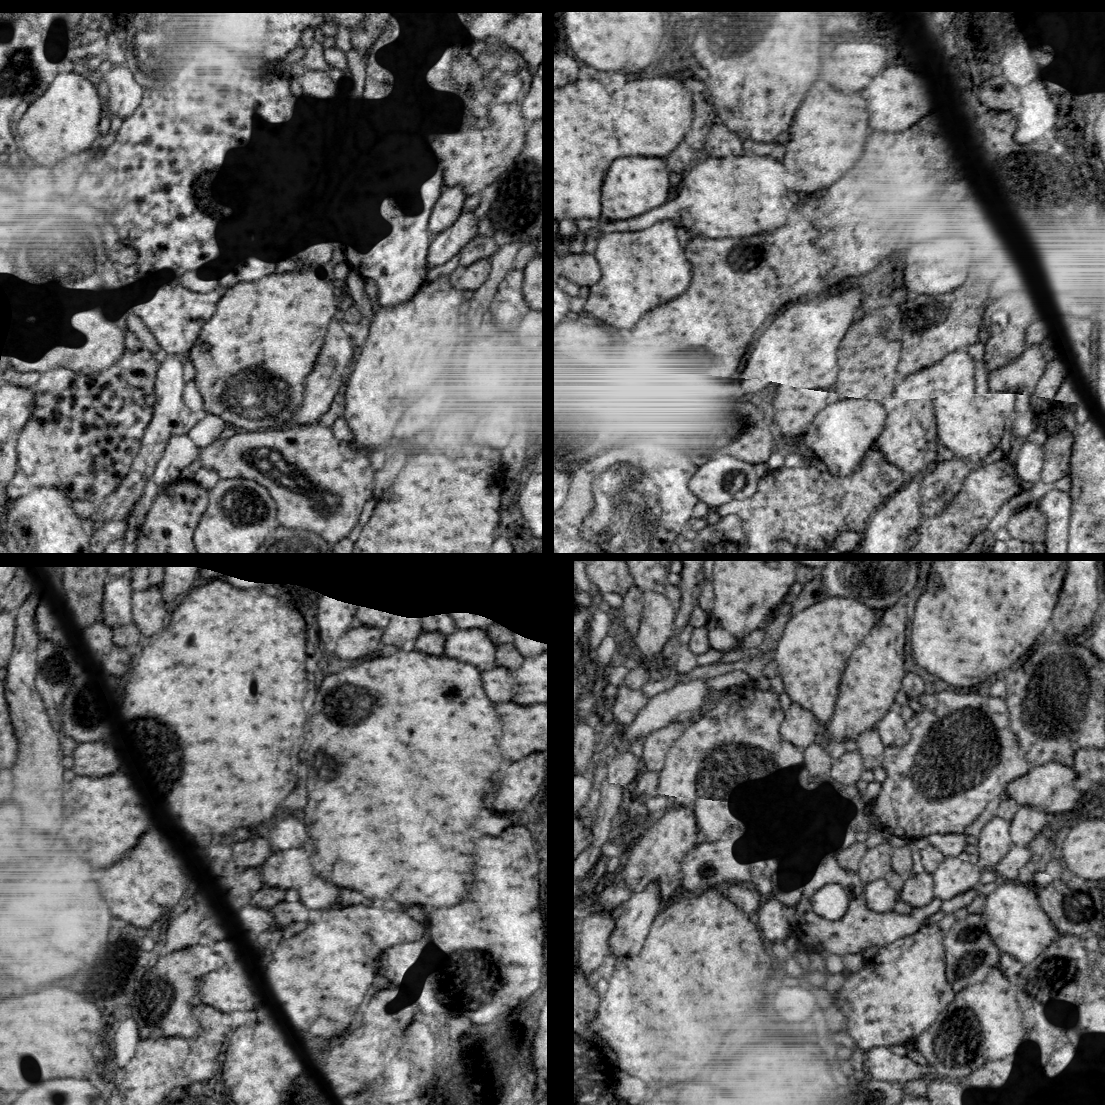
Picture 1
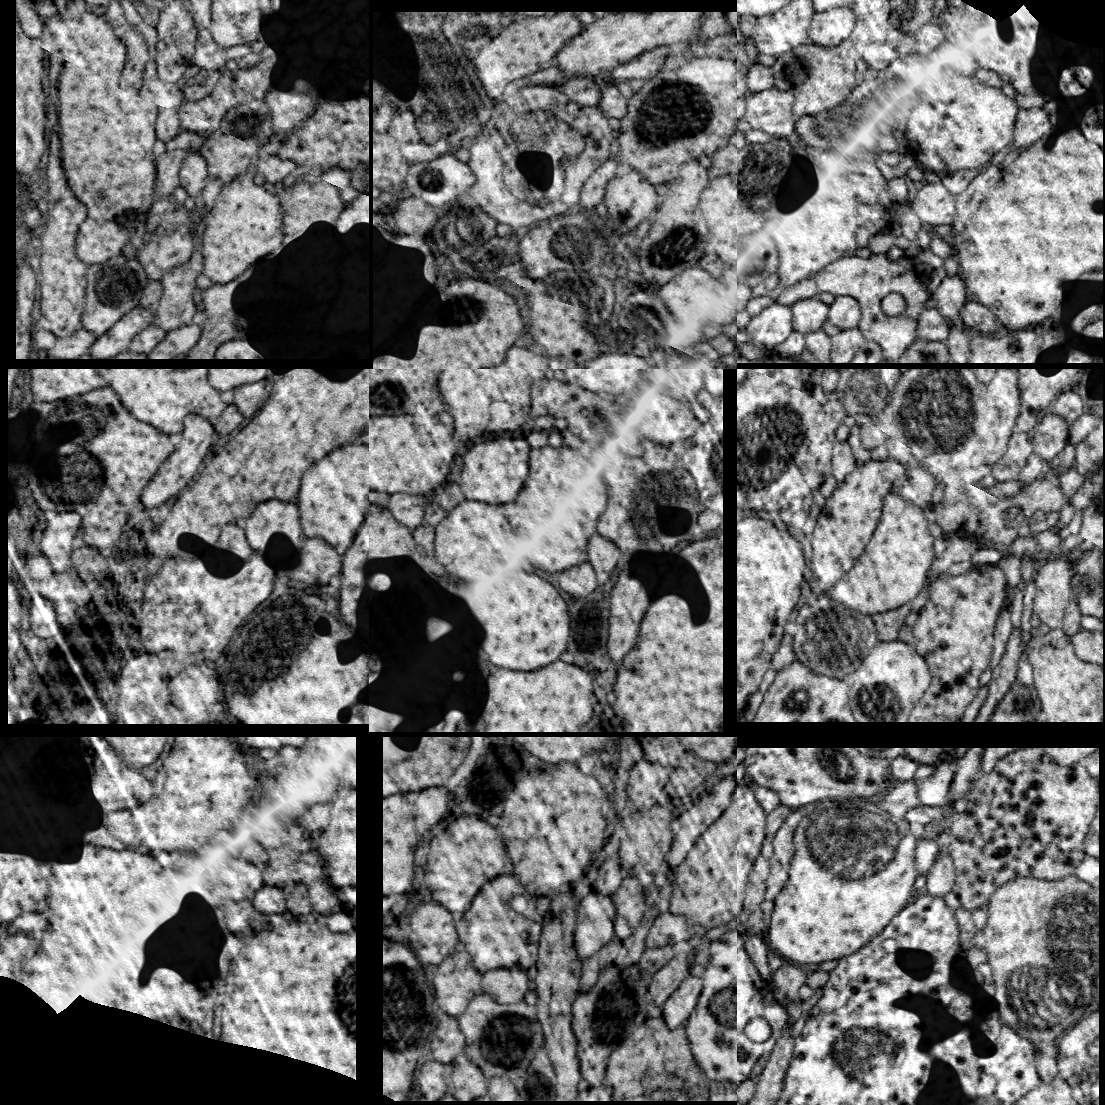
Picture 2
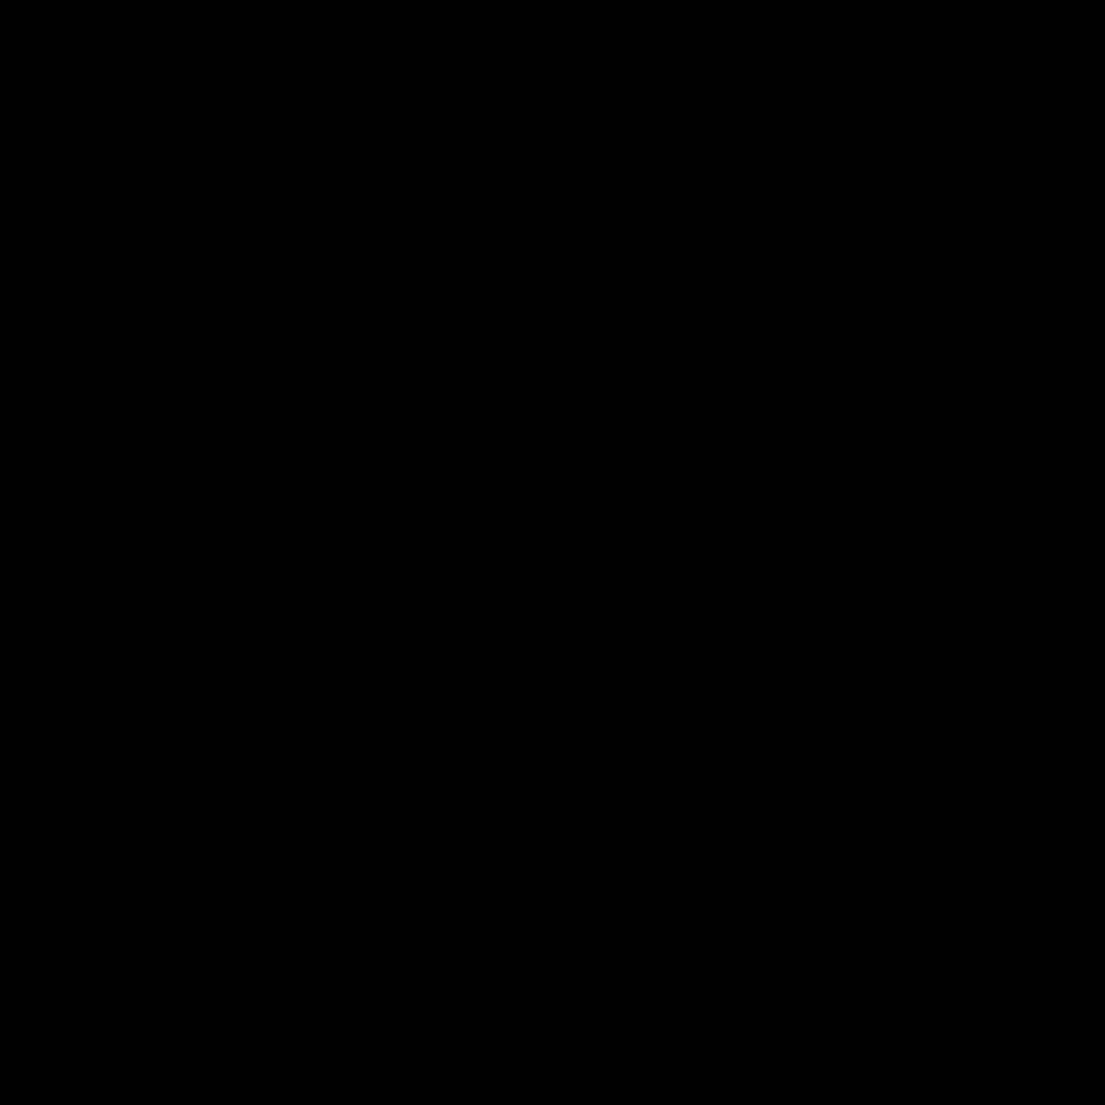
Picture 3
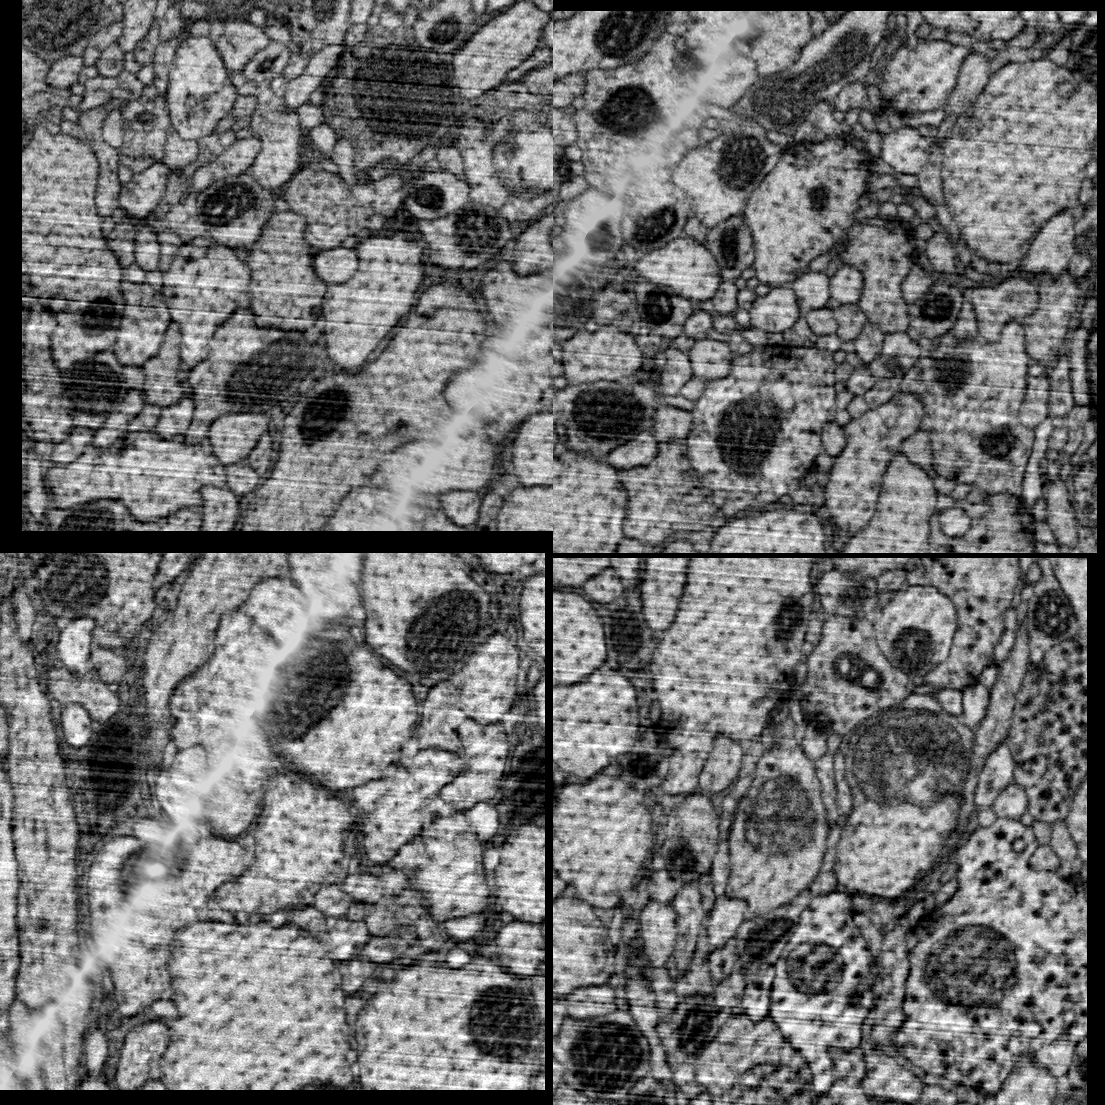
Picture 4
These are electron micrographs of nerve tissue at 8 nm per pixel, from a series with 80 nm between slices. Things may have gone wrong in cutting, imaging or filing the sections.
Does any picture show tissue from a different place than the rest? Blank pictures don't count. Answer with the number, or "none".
none

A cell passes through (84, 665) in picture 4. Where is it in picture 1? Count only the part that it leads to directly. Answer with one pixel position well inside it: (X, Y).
(1037, 116)

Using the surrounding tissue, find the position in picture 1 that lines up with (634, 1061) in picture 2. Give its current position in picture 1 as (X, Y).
(501, 139)

